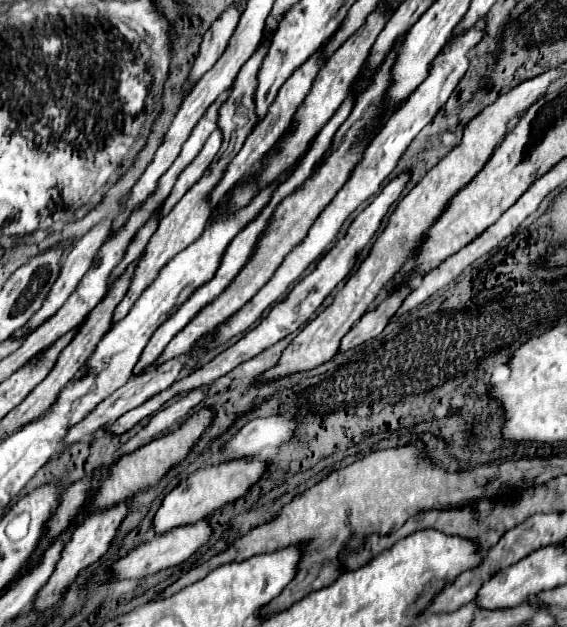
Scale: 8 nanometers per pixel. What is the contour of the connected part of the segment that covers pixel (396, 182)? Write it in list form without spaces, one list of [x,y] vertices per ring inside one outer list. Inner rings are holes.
[[[401,172],[401,174],[397,174],[397,176],[383,188],[383,192],[381,192],[381,194],[353,220],[353,224],[349,226],[345,238],[341,238],[341,240],[321,258],[321,262],[317,264],[317,268],[315,268],[309,276],[305,276],[305,278],[289,292],[289,296],[287,296],[283,302],[279,302],[279,304],[275,304],[275,306],[271,308],[271,312],[267,314],[267,318],[263,318],[261,324],[259,324],[257,328],[253,328],[253,330],[251,330],[249,334],[245,334],[239,342],[235,342],[233,346],[229,346],[229,348],[227,348],[225,352],[221,352],[219,356],[215,356],[209,364],[197,368],[195,372],[191,372],[191,374],[185,376],[185,378],[179,378],[173,386],[169,386],[169,390],[163,390],[161,394],[155,394],[153,398],[149,398],[149,402],[143,402],[139,408],[129,410],[127,414],[123,414],[119,420],[115,420],[115,422],[109,426],[109,436],[121,436],[121,434],[125,434],[125,432],[131,430],[135,424],[139,424],[143,418],[147,418],[147,416],[151,416],[153,412],[161,410],[161,408],[165,406],[165,402],[169,402],[171,398],[181,396],[181,394],[187,394],[189,390],[195,390],[197,386],[215,382],[217,378],[225,376],[225,374],[231,372],[235,366],[239,366],[241,362],[245,362],[245,360],[249,360],[249,358],[261,354],[263,350],[267,350],[269,346],[273,346],[275,342],[279,342],[281,338],[285,338],[287,334],[291,334],[291,332],[295,332],[297,328],[301,328],[301,326],[311,318],[311,314],[321,306],[321,302],[325,300],[325,296],[349,274],[349,270],[351,270],[353,264],[355,264],[357,254],[359,254],[361,248],[371,240],[371,236],[377,232],[377,228],[379,228],[383,216],[387,214],[389,206],[399,198],[399,194],[401,194],[403,188],[407,186],[409,178],[411,178],[411,172]]]

